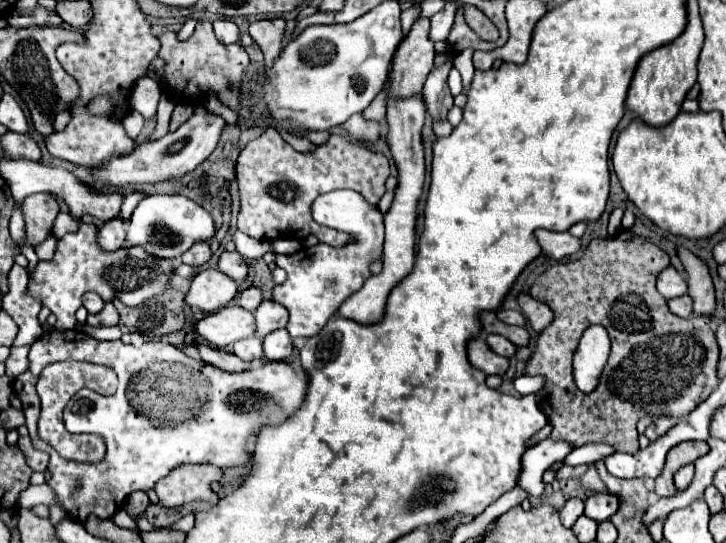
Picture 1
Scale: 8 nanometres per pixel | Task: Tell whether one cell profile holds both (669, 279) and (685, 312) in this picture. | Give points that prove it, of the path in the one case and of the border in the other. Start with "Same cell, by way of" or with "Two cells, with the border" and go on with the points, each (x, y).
Two cells, with the border (667, 301), (672, 298), (677, 298), (678, 296), (683, 296), (687, 293)

